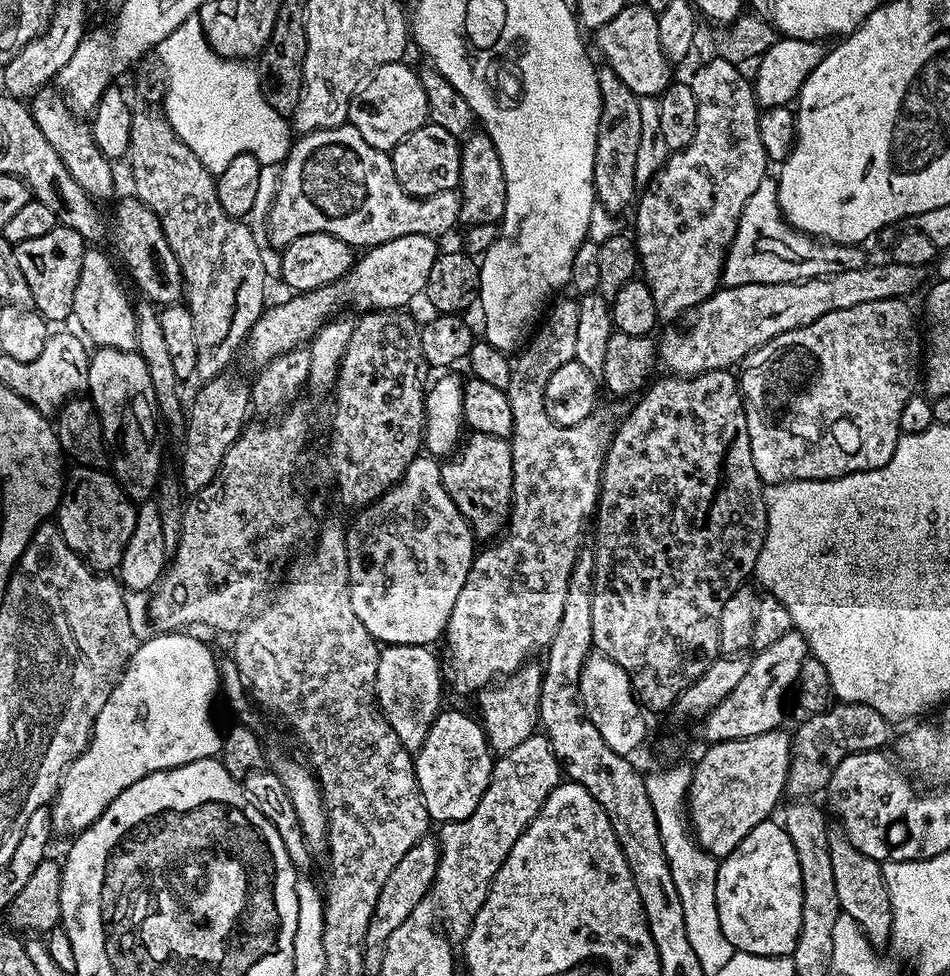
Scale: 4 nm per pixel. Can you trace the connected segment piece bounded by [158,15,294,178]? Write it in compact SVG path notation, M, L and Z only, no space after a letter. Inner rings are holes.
M199 15L186 18L174 34L170 34L160 45L158 45L158 59L164 67L164 79L166 87L164 89L164 112L168 115L168 121L172 129L194 150L194 154L206 166L206 170L211 172L213 177L222 174L226 166L230 166L233 158L238 158L238 154L254 154L258 162L263 164L283 165L289 150L294 143L294 132L289 121L266 98L260 89L260 77L255 67L251 68L251 63L243 60L228 60L225 56L220 56L210 46L206 34L202 30L202 22Z

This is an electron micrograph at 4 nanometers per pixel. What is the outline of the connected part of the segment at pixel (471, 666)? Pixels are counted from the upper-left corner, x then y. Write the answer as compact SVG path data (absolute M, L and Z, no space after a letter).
M520 368L520 372L511 372L506 391L510 410L514 414L510 437L512 511L508 513L503 535L491 546L481 547L472 557L466 586L462 586L458 602L454 602L454 610L448 619L448 645L444 648L444 656L442 652L443 683L456 684L460 692L475 694L517 672L535 657L532 656L535 652L543 653L547 649L562 618L566 586L582 544L580 535L584 532L584 519L595 513L600 499L600 475L604 469L604 455L614 435L614 424L608 420L589 418L583 424L569 428L558 426L550 414L546 414L545 390L544 376L524 376L524 368Z

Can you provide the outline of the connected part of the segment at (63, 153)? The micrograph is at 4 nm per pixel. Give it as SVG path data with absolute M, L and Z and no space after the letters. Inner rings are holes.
M45 86L36 92L31 97L30 107L34 122L38 122L38 130L42 130L46 142L54 146L58 158L62 158L66 170L70 170L74 182L78 182L78 186L82 186L82 190L86 190L93 200L103 202L108 199L112 194L112 168L108 165L111 163L109 157L98 150L92 137L91 123L84 121L83 124L80 121L83 119L69 108L68 101L52 86Z

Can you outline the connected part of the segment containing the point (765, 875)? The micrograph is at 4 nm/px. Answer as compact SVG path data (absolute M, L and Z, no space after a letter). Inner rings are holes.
M765 822L754 826L746 838L728 856L719 861L720 869L716 879L716 901L718 922L726 942L737 952L759 956L791 956L798 942L802 926L802 870L798 870L798 854L790 843L783 823Z

